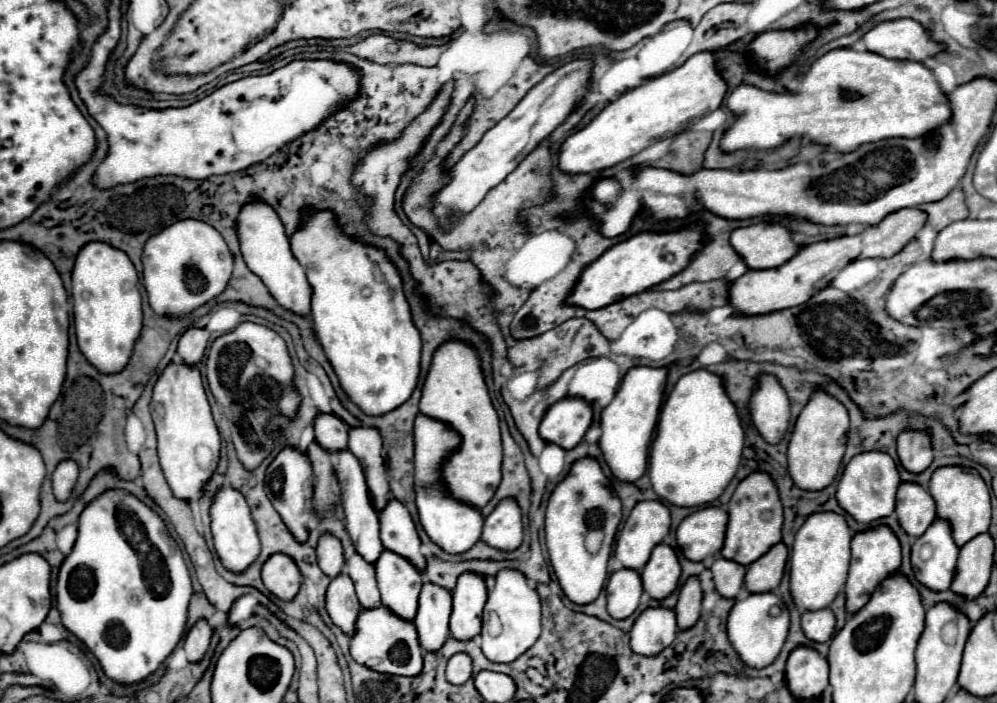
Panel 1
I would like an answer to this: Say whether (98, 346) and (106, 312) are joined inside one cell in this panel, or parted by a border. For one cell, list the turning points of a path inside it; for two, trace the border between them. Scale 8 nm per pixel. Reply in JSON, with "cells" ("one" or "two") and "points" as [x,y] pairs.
{"cells":"one","points":[[100,327]]}

